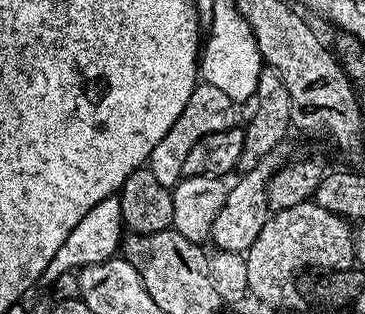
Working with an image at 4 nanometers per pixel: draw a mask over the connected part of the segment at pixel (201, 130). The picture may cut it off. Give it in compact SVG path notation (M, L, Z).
M203 82L197 83L196 89L190 94L190 102L186 102L186 110L178 114L178 122L174 122L174 126L166 130L166 138L162 138L162 142L158 142L158 146L154 146L150 154L146 167L152 171L154 178L158 178L162 186L175 188L184 176L186 154L190 154L194 142L198 142L198 138L206 138L206 134L237 127L236 108L238 108L237 101L222 94L218 86L210 86Z

